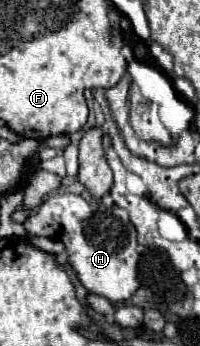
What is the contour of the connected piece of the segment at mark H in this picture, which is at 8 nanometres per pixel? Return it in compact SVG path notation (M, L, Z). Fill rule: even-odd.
M58 193L46 197L40 207L24 221L30 235L58 239L64 243L70 267L76 271L80 283L96 295L112 303L126 301L140 287L137 277L136 229L128 213L120 207L104 207L102 201L86 201L76 193Z

